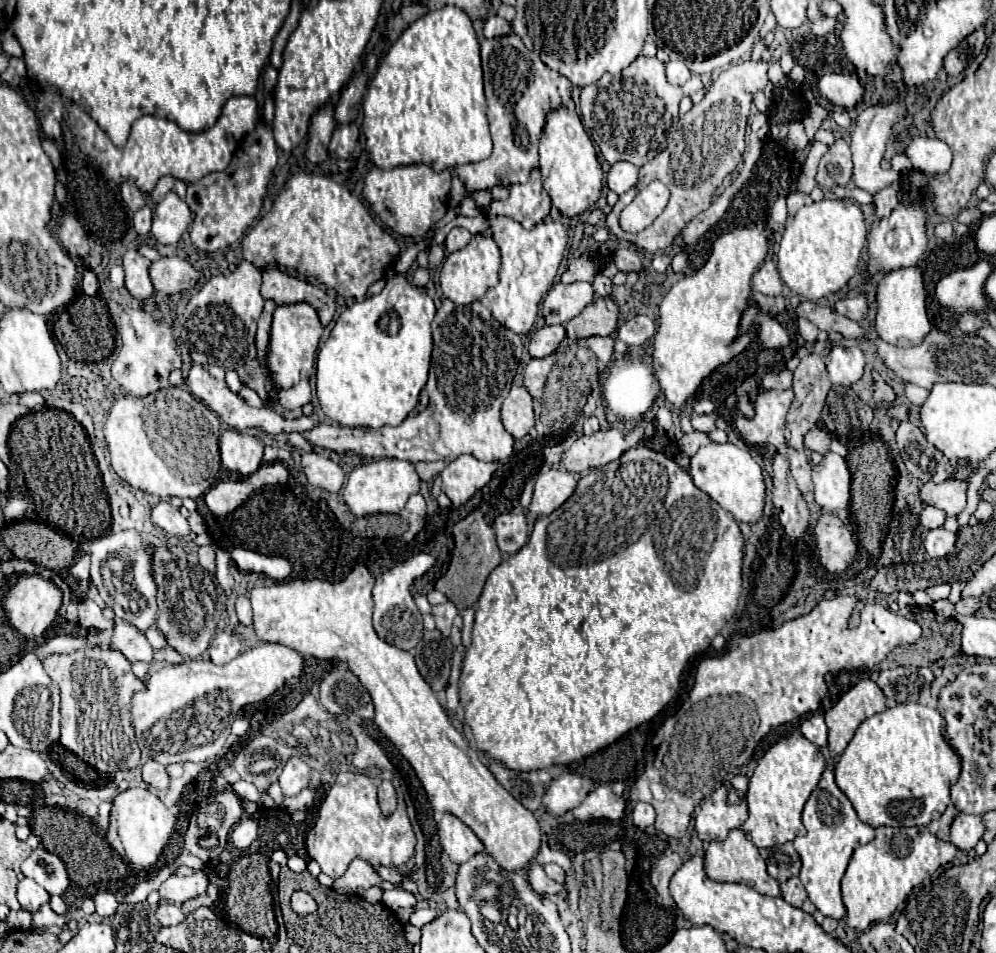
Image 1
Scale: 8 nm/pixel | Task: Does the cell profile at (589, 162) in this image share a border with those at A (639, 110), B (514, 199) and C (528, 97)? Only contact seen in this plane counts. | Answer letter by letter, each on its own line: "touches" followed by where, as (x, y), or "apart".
A: touches (586, 132)
B: touches (543, 186)
C: touches (541, 132)

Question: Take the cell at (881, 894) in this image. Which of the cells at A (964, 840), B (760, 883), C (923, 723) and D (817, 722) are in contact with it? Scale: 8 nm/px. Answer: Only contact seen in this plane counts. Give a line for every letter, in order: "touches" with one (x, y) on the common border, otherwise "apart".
A: touches (955, 846)
B: apart
C: touches (901, 826)
D: apart

